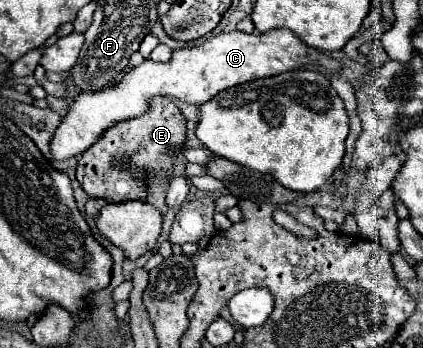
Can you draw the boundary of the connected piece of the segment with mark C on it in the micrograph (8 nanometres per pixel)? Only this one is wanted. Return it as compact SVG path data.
M274 29L264 35L230 31L230 33L220 33L216 37L210 37L196 47L174 49L170 61L166 63L156 63L152 59L146 59L142 65L132 67L118 81L110 83L106 89L78 93L72 99L68 113L64 115L62 123L56 127L50 139L50 153L56 161L82 155L96 141L100 141L104 131L110 129L112 125L146 113L150 101L158 95L192 103L192 105L204 105L206 101L210 101L212 97L216 97L220 91L228 87L234 87L252 79L262 79L270 75L280 75L284 71L300 69L308 61L318 63L328 71L340 71L338 61L328 59L316 49L304 45L288 29Z

